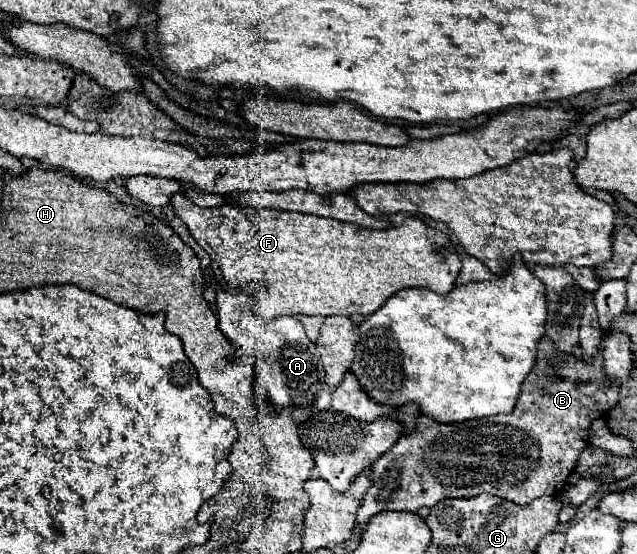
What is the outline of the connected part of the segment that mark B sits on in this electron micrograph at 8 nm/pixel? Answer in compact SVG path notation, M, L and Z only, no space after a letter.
M542 337L538 349L538 363L522 385L520 399L512 413L492 415L484 419L472 419L464 423L438 423L426 415L420 415L412 435L404 435L398 443L384 453L370 469L372 487L368 489L362 505L356 513L356 523L366 525L370 517L380 511L406 511L414 513L420 507L432 507L442 499L474 497L490 493L508 499L518 505L528 505L542 495L556 495L568 481L570 471L576 467L576 459L588 445L588 429L594 419L606 417L606 413L618 403L618 381L608 381L604 375L602 353L596 353L592 361L562 355L552 339Z

